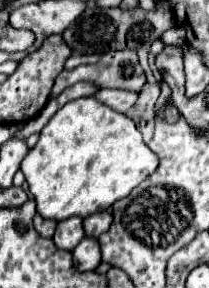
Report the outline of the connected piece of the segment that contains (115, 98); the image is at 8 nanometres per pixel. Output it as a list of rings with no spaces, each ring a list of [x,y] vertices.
[[[97,90],[93,94],[93,98],[97,98],[99,102],[105,102],[109,108],[117,110],[117,112],[125,112],[129,110],[135,100],[137,100],[137,94],[135,92],[127,92],[127,90]]]

